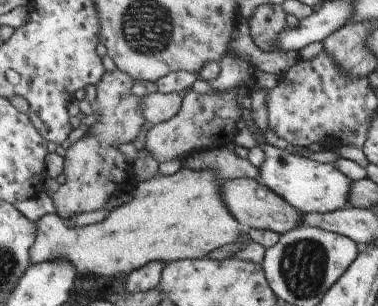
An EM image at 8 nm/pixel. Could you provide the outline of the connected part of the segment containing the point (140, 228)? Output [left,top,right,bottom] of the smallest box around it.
[29,168,243,277]

